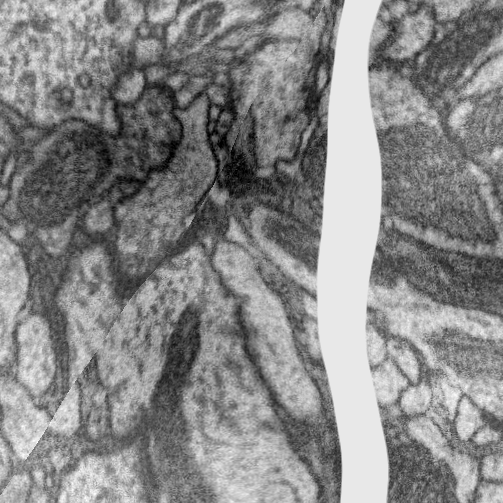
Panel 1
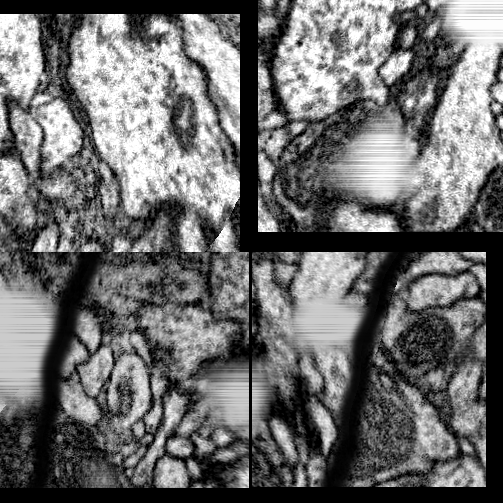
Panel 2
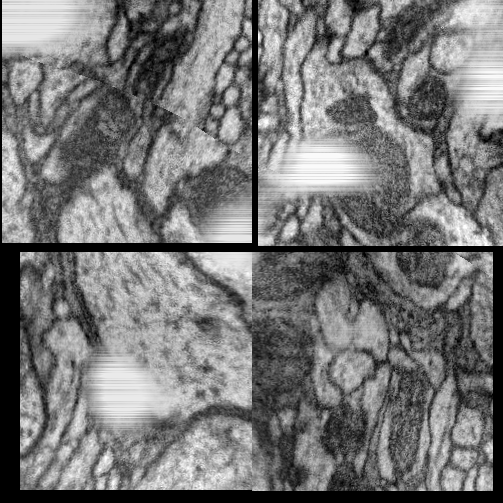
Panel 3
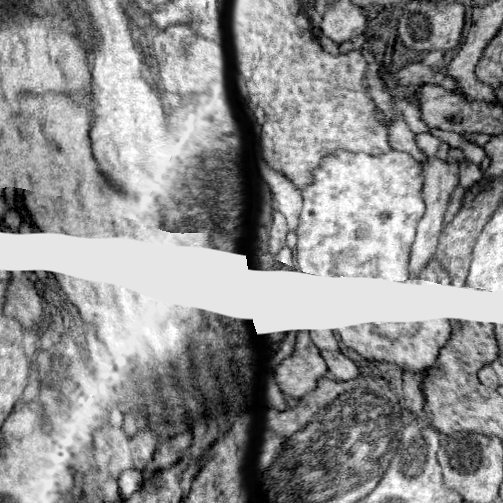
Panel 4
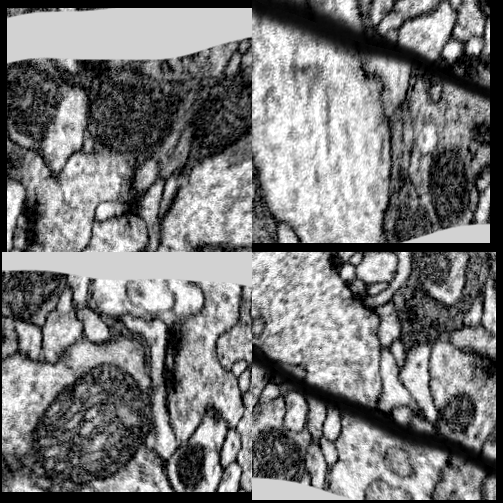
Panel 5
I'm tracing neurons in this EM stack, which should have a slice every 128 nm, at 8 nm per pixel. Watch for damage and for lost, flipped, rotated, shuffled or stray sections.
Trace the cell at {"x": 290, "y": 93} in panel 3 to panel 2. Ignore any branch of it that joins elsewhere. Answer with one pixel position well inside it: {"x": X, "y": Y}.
{"x": 330, "y": 263}

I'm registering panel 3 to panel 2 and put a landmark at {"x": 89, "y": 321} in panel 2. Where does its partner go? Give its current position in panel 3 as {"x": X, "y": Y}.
{"x": 382, "y": 346}

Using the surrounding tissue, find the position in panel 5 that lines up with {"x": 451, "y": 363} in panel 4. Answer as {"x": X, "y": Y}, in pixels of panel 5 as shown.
{"x": 201, "y": 338}

